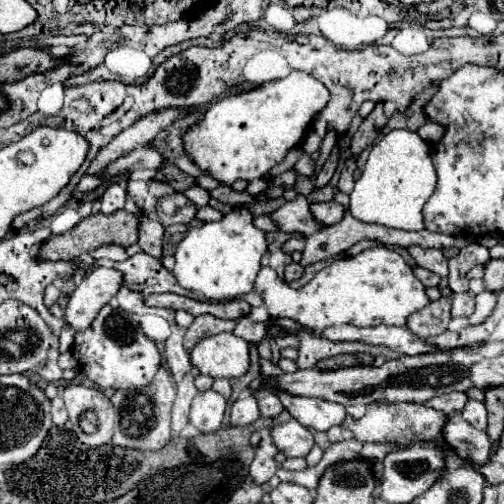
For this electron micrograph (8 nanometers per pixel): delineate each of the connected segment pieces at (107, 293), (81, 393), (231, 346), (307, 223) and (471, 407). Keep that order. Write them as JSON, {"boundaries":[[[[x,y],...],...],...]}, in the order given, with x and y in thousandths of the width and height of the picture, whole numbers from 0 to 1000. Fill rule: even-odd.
{"boundaries":[[[[190,528],[179,544],[171,544],[143,579],[131,611],[131,639],[139,651],[171,655],[198,611],[214,603],[222,587],[230,587],[242,560],[246,544],[230,532]]],[[[139,762],[123,774],[143,853],[163,881],[202,885],[222,873],[230,813],[198,774],[163,762]]],[[[440,659],[397,675],[377,694],[381,722],[397,742],[421,750],[472,750],[496,726],[492,679],[460,659]]],[[[591,389],[591,397],[583,397],[583,401],[567,401],[536,433],[552,444],[556,456],[563,456],[563,460],[591,460],[591,464],[603,464],[603,468],[615,468],[615,464],[623,464],[623,460],[643,452],[619,429],[603,389]]],[[[929,794],[929,802],[917,813],[917,829],[952,853],[964,853],[964,810],[956,798]]]]}

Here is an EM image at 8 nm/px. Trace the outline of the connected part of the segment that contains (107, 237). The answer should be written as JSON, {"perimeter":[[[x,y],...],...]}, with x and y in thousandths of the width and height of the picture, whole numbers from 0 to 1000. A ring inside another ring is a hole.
{"perimeter":[[[250,417],[226,421],[226,425],[183,425],[175,433],[167,433],[155,448],[147,448],[143,456],[135,456],[131,464],[119,468],[103,468],[99,476],[91,476],[79,496],[75,496],[75,512],[79,516],[155,516],[163,504],[202,488],[202,484],[234,484],[234,488],[262,488],[274,476],[274,433]]]}

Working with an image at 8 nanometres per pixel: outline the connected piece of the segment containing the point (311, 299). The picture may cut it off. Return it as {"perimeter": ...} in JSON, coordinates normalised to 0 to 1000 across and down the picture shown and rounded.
{"perimeter":[[[742,488],[702,512],[679,508],[663,516],[595,575],[575,571],[540,532],[520,532],[508,548],[504,575],[520,587],[536,627],[587,635],[603,651],[627,659],[675,643],[702,643],[714,651],[750,643],[806,647],[810,627],[853,599],[837,560],[817,544],[817,532],[790,500],[766,488]]]}

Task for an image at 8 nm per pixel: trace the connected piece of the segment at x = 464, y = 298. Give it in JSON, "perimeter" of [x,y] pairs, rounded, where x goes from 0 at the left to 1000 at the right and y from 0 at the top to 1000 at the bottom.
{"perimeter":[[[885,571],[877,583],[897,591],[897,627],[933,627],[940,619],[940,583],[937,579],[901,583]]]}

